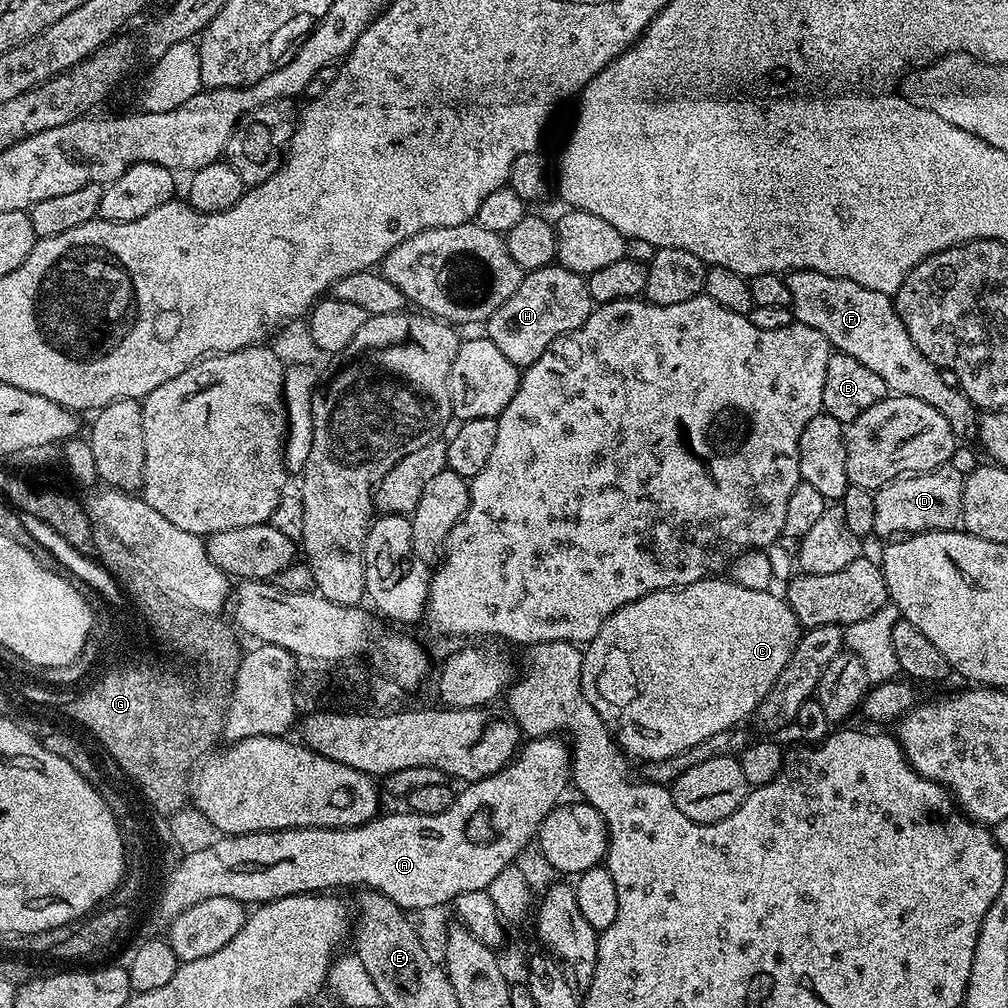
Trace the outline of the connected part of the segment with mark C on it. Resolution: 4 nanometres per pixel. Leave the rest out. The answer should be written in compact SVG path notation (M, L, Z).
M705 578L685 588L668 588L664 592L651 592L641 598L619 608L615 614L606 617L598 634L589 640L583 649L582 658L582 694L594 710L610 726L616 737L616 743L629 757L637 756L640 762L670 758L680 751L688 750L698 742L711 738L722 730L730 730L745 723L744 719L755 713L756 707L766 698L769 690L775 686L778 674L790 662L792 651L800 641L802 629L796 620L794 610L790 610L787 599L783 595L775 596L775 591L746 590L746 586L738 586L730 578Z

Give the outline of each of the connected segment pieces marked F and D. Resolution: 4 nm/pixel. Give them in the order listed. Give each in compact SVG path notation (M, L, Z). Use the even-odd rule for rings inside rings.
M792 270L784 276L790 286L792 315L795 323L818 330L837 352L845 352L850 358L862 362L886 382L889 393L909 396L934 406L942 418L950 422L950 430L956 437L964 438L978 424L978 409L968 397L954 386L942 382L942 374L910 338L902 326L893 297L878 290L866 290L858 282L822 274L814 270Z
M949 463L929 472L918 472L906 476L899 476L884 484L874 492L874 533L877 537L900 538L905 534L917 532L951 532L961 527L964 515L962 514L962 494L964 493L964 477L954 470Z

